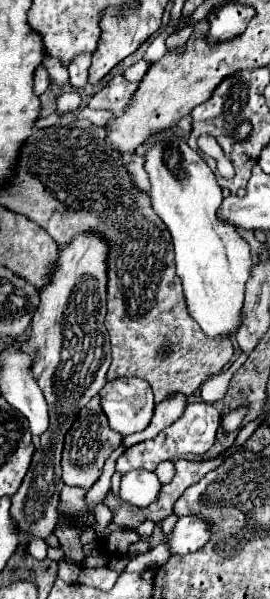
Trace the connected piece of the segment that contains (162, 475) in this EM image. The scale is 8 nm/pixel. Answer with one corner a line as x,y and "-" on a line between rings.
166,460
166,462
162,462
162,464
158,464
158,466
156,466
154,474
158,476
160,484
168,484
168,482
172,480
172,476
174,476
174,464

